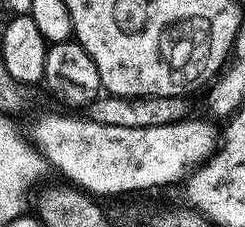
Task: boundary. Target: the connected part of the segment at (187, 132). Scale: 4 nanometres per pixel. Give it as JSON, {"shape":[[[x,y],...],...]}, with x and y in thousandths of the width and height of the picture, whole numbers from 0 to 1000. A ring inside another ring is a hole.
{"shape":[[[216,502],[200,520],[176,524],[143,555],[143,599],[135,599],[135,626],[155,648],[163,674],[180,683],[196,718],[212,736],[224,731],[261,767],[278,806],[302,811],[331,837],[376,863],[408,863],[404,855],[469,855],[453,863],[494,863],[478,855],[518,855],[510,863],[547,859],[547,837],[592,837],[576,846],[616,846],[629,819],[682,819],[694,802],[731,802],[747,780],[776,771],[784,758],[812,744],[886,656],[886,573],[857,555],[845,537],[780,537],[784,529],[751,529],[722,546],[673,546],[669,555],[645,555],[641,564],[461,564],[461,546],[396,546],[371,520],[351,511],[327,511],[327,520],[282,520],[265,502]]]}

